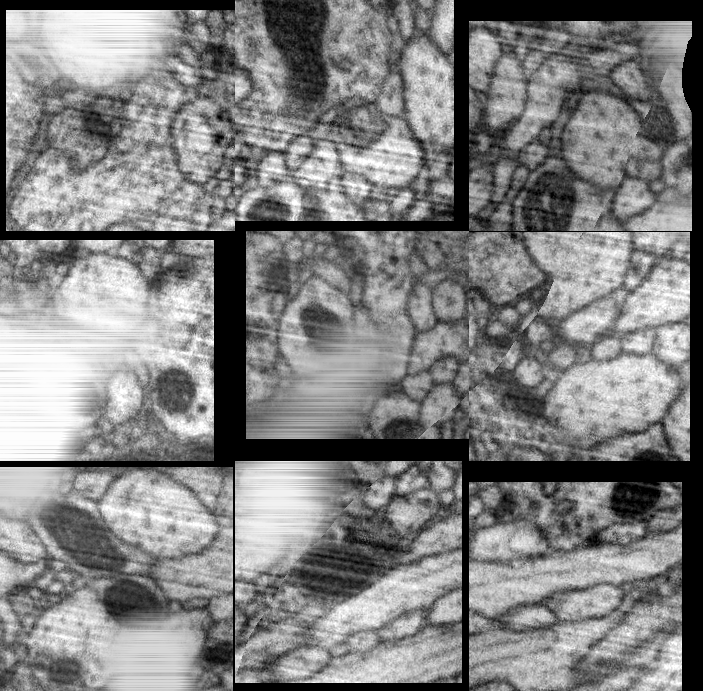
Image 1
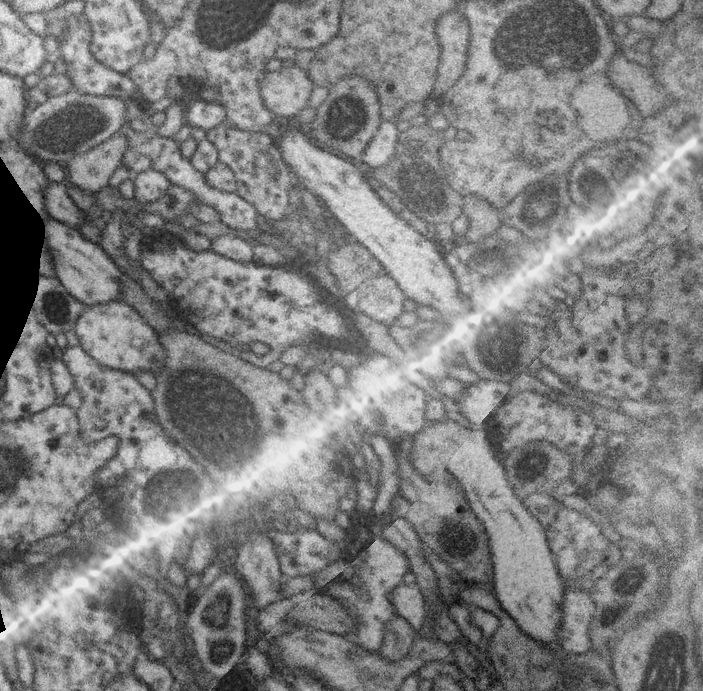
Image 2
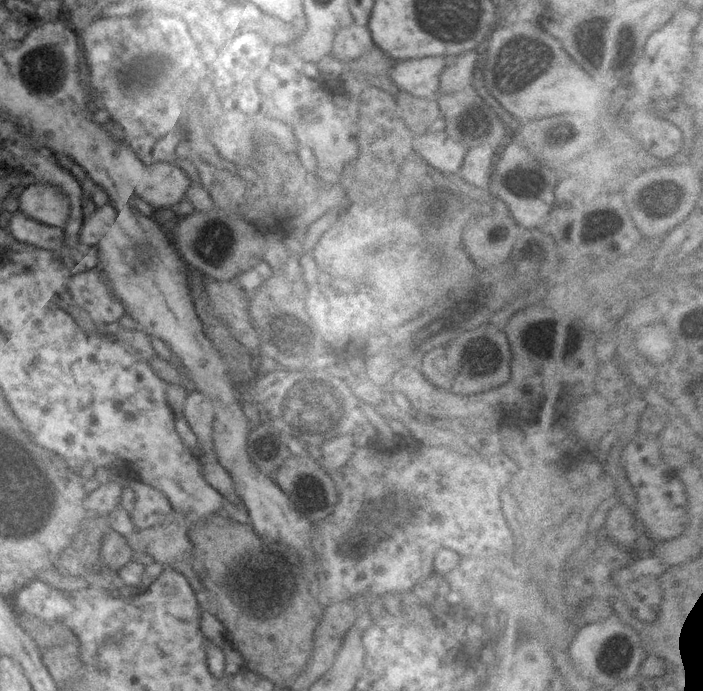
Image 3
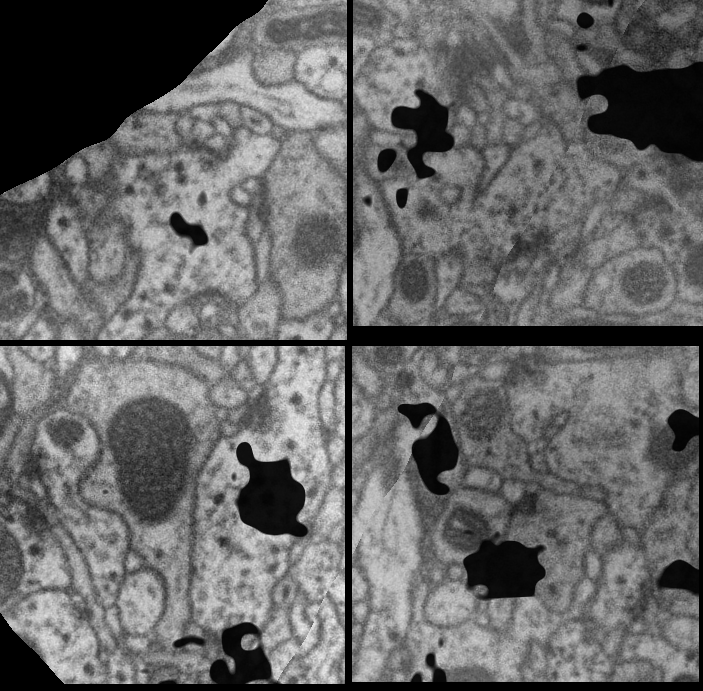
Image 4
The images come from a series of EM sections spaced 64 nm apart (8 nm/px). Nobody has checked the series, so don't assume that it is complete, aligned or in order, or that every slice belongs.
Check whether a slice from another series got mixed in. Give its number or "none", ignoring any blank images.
1

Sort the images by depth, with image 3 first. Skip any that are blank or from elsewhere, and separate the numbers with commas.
3, 4, 2

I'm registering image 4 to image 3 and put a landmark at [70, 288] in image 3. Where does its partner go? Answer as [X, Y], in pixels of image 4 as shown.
[301, 592]

